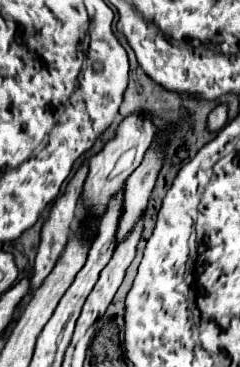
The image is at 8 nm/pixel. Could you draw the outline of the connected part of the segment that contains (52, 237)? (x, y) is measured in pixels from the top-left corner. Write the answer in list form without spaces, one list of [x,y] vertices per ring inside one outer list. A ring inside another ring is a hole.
[[[83,162],[79,166],[79,170],[73,174],[63,196],[51,204],[49,216],[41,228],[41,246],[39,246],[39,252],[35,258],[31,290],[39,288],[39,284],[47,278],[47,274],[53,270],[57,258],[61,256],[61,252],[69,240],[85,178],[87,178],[87,162]]]

